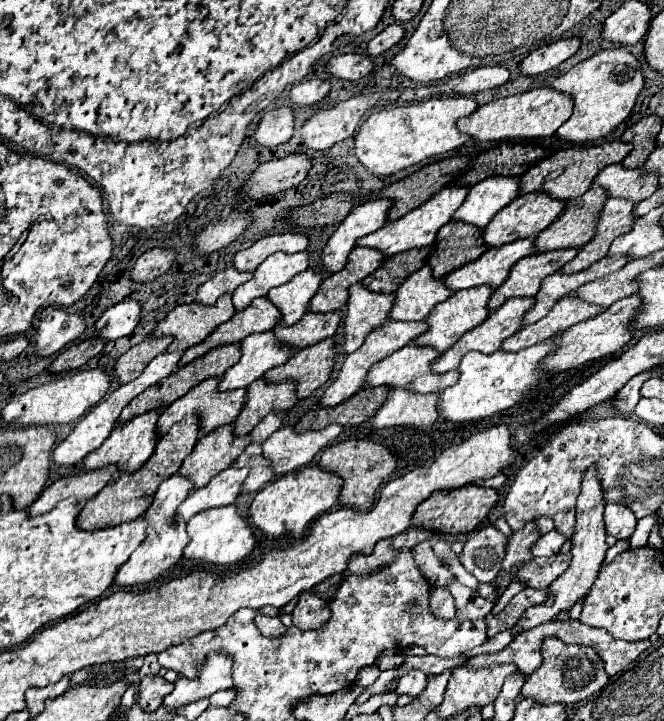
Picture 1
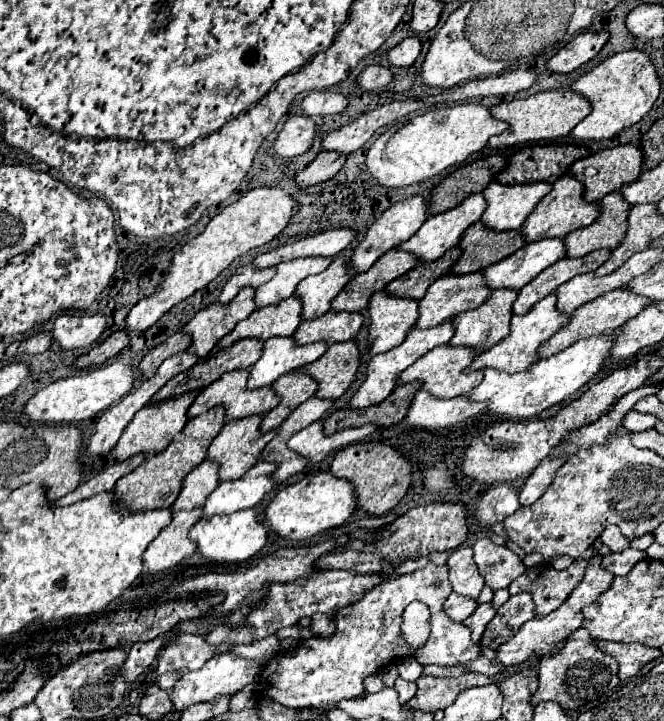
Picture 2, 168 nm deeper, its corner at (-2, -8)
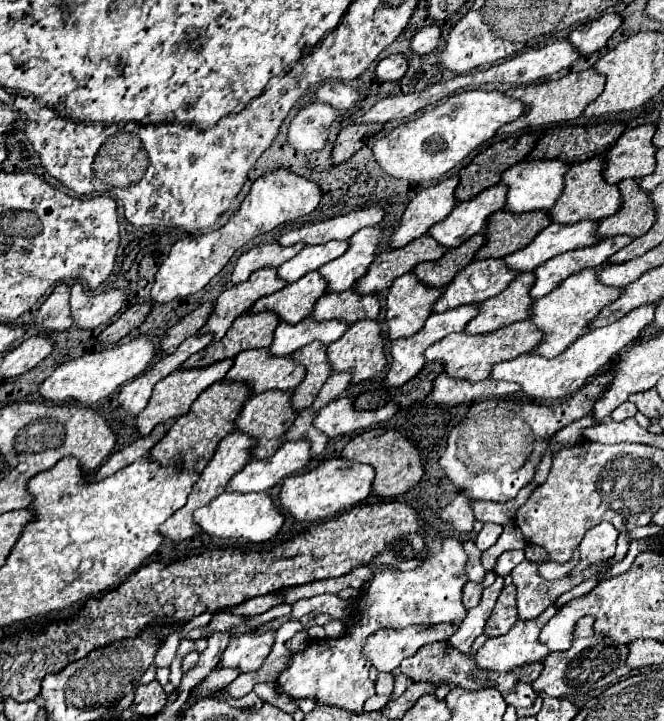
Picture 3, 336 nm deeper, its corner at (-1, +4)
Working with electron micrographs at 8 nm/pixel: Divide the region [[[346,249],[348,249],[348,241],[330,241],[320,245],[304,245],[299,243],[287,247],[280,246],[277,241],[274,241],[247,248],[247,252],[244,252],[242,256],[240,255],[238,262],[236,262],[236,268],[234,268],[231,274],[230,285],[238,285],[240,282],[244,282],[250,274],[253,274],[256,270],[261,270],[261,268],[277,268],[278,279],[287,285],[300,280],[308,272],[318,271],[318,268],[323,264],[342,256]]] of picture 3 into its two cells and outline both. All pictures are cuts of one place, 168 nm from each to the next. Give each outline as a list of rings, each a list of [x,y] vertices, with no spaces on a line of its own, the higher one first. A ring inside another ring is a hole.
[[[277,241],[247,248],[247,252],[244,252],[242,256],[240,255],[238,262],[236,262],[236,268],[231,274],[230,285],[244,282],[250,274],[256,270],[261,270],[261,268],[278,268],[283,262],[298,254],[302,248],[305,248],[302,243],[283,247],[278,245]]]
[[[330,241],[320,245],[305,245],[298,254],[283,262],[277,268],[277,276],[283,283],[290,284],[300,280],[308,272],[318,268],[339,256],[348,249],[348,241]]]

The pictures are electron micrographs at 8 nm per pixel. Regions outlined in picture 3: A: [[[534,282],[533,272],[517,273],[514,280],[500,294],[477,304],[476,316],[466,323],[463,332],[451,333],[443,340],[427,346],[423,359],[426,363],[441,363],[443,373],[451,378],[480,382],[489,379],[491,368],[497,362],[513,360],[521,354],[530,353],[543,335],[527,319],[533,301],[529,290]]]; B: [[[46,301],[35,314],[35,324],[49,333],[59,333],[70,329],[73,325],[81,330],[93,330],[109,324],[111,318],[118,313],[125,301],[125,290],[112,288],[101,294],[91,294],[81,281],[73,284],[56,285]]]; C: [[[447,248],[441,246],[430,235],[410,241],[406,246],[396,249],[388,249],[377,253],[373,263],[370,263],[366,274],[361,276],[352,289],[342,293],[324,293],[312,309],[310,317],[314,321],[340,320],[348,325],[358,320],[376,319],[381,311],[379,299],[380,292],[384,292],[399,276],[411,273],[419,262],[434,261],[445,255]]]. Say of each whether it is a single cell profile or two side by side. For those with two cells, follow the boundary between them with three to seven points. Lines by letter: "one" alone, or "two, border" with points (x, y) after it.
A: two, border (527, 319), (514, 321), (508, 325), (483, 333), (472, 334), (464, 331)
B: two, border (70, 284), (68, 306), (73, 324)
C: two, border (351, 290), (362, 294), (373, 293), (377, 295)

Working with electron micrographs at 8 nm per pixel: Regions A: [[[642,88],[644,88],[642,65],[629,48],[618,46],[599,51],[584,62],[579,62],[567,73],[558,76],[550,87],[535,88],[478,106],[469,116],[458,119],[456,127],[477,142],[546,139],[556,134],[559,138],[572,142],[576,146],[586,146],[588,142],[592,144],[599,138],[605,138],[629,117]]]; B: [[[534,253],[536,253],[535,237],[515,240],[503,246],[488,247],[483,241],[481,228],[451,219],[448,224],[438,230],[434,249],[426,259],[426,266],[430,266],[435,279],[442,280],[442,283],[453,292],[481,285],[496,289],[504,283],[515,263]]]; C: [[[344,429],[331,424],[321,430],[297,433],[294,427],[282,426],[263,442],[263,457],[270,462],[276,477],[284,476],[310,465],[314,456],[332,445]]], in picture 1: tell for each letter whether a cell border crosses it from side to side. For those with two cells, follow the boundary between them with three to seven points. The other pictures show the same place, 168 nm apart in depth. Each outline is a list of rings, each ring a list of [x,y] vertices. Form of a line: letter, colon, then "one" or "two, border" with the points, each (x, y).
A: two, border (550, 88), (566, 93), (572, 102), (571, 115), (556, 130), (556, 133)
B: two, border (488, 247), (474, 259), (449, 271), (441, 279)
C: one

